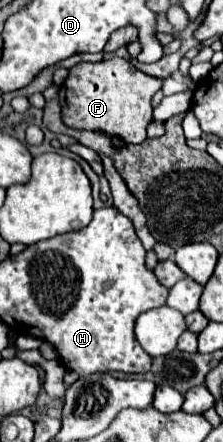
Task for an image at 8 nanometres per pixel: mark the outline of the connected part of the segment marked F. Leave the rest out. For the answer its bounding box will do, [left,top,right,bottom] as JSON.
[59,57,163,143]

